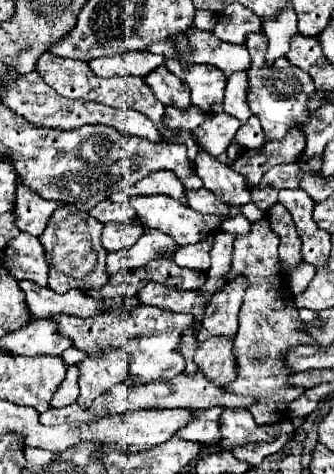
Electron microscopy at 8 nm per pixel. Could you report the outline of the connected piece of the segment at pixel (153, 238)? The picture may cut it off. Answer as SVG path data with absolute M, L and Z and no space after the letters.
M145 230L145 234L135 242L135 246L125 248L123 252L113 252L107 256L107 272L117 274L121 270L133 270L145 266L149 260L155 260L159 252L177 252L179 244L171 240L171 236L155 230Z

